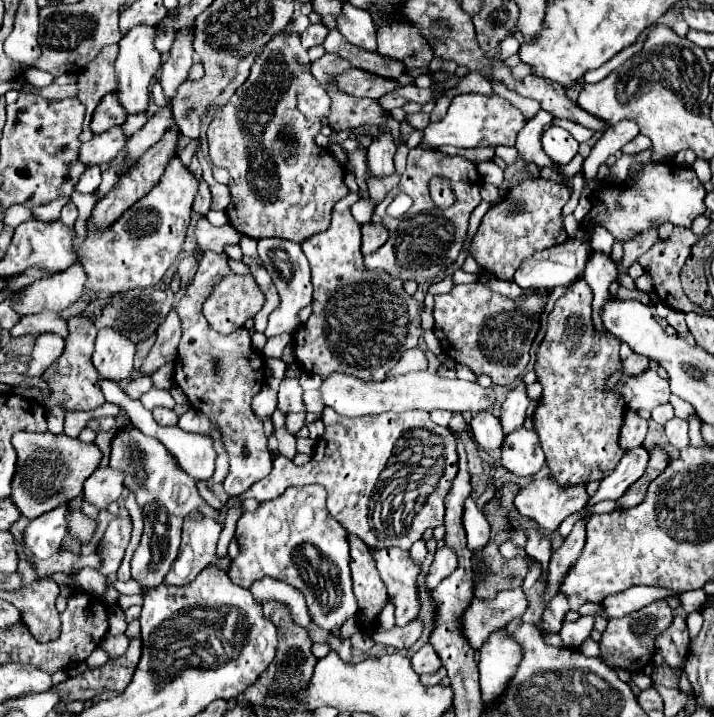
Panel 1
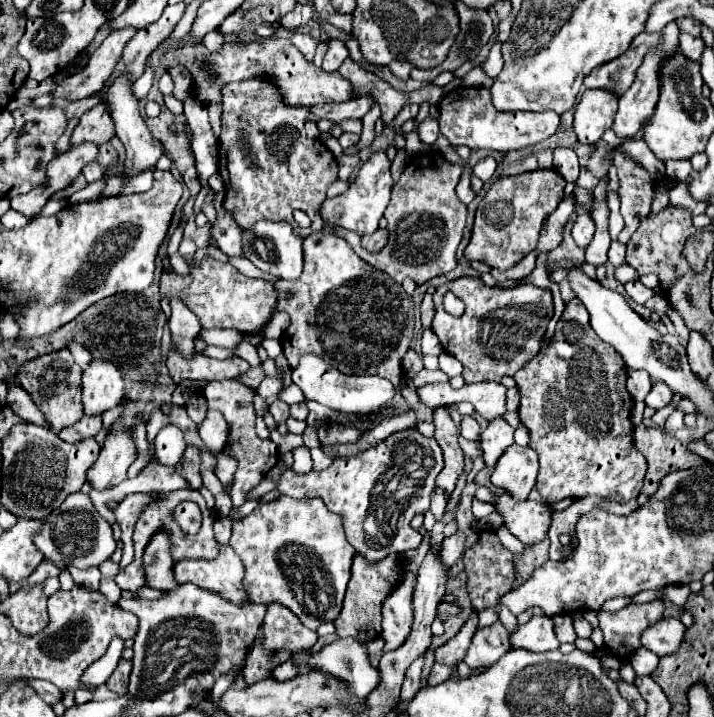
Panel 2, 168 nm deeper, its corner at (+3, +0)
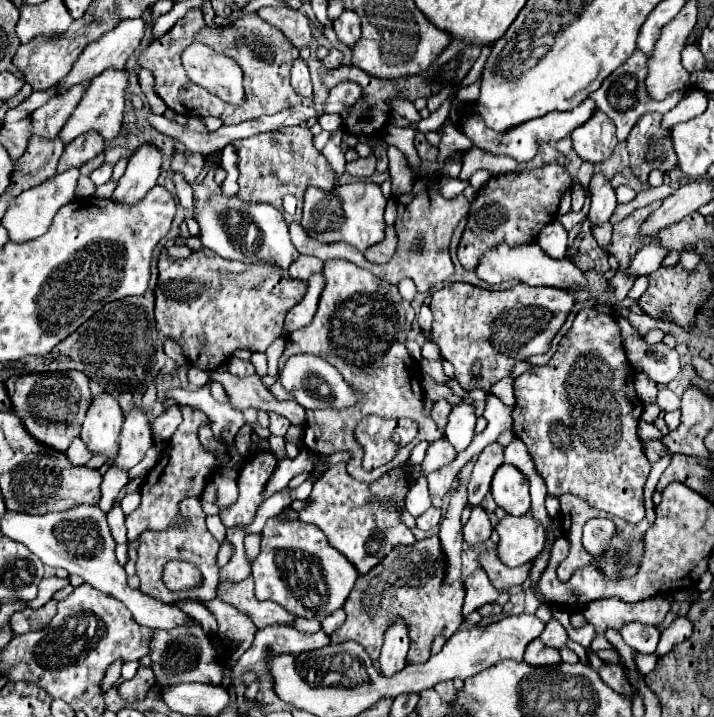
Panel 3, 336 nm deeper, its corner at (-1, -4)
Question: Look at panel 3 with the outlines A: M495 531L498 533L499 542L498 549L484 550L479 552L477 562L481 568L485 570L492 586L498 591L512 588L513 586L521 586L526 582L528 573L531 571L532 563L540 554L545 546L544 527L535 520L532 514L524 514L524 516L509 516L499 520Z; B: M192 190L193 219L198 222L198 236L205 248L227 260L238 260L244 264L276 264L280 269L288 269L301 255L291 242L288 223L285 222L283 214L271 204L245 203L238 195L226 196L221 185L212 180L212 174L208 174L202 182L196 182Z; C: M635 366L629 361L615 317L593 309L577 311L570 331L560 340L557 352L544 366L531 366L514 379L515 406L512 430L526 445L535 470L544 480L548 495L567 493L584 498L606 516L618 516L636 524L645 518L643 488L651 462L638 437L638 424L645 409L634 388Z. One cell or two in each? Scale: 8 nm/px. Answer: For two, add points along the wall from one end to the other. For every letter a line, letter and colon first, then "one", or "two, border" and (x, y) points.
A: two, border (497, 551), (497, 557), (510, 567), (516, 567), (526, 562), (531, 564)
B: one
C: one

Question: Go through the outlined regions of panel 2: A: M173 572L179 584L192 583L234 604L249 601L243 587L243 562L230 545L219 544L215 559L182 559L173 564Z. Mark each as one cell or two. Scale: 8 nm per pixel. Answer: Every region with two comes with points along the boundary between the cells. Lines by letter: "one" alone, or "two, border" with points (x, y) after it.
A: one

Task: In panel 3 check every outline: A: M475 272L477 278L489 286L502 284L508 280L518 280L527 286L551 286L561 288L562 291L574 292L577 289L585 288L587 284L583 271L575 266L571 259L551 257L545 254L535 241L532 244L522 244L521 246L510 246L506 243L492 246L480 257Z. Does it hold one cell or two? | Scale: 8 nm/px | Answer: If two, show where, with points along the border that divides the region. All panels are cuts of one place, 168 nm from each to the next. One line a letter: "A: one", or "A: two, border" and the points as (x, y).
A: one

